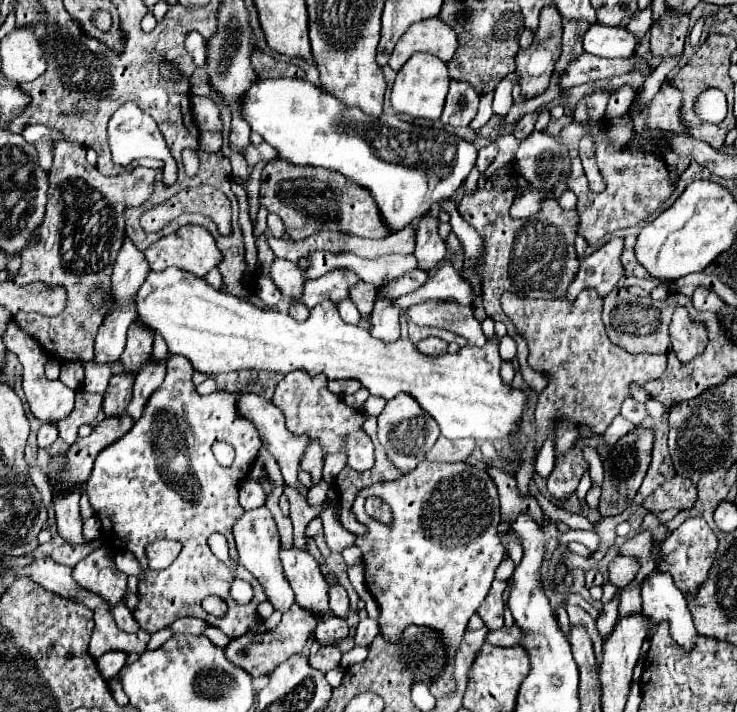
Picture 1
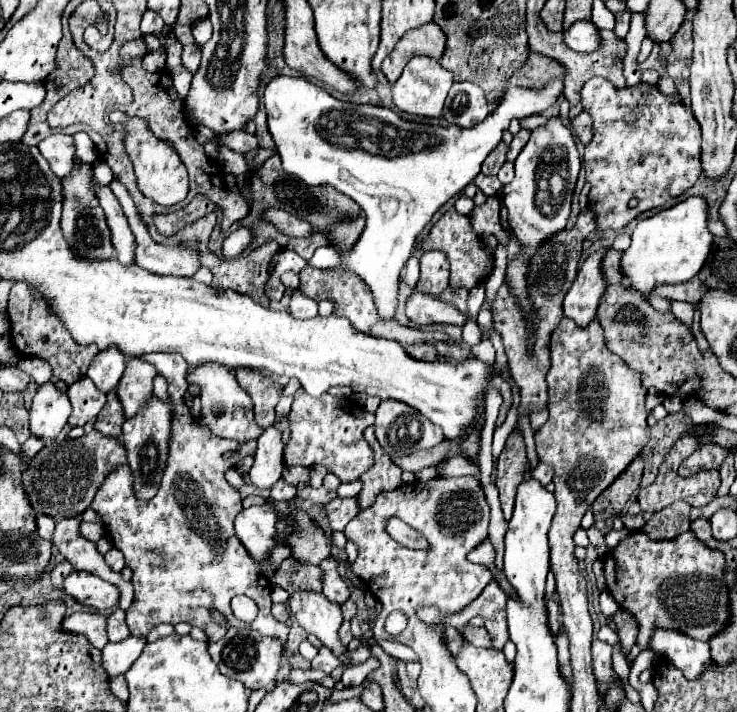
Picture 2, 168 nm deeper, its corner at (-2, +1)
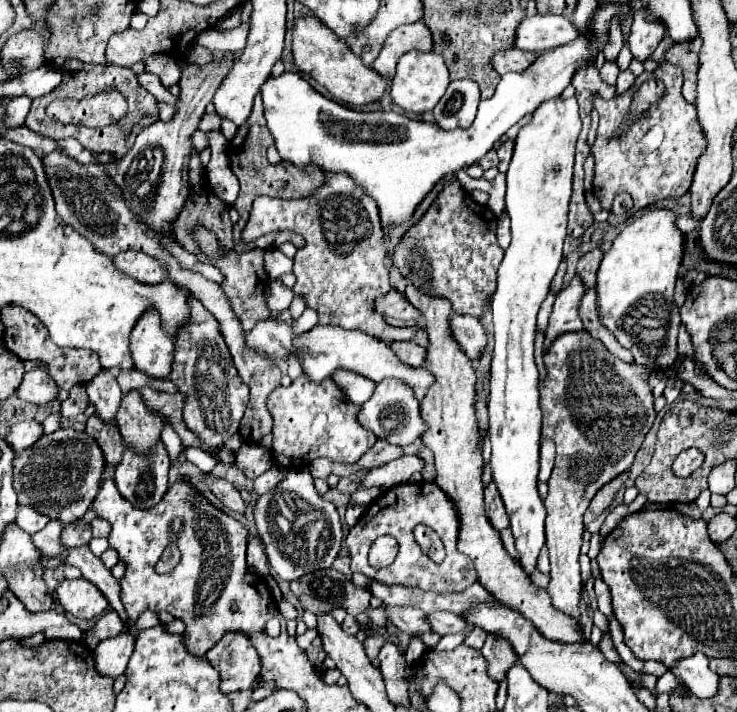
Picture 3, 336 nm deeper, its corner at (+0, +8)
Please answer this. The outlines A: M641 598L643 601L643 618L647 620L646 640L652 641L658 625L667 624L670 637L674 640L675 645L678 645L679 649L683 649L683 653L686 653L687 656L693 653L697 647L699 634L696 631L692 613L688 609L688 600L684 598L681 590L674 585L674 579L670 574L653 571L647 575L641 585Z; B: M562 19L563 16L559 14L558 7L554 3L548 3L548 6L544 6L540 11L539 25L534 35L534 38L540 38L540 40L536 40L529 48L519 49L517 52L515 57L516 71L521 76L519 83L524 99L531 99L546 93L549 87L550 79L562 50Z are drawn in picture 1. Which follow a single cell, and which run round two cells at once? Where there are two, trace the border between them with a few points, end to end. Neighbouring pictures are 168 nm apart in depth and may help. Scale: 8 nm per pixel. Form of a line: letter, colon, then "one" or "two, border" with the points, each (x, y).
A: one
B: one

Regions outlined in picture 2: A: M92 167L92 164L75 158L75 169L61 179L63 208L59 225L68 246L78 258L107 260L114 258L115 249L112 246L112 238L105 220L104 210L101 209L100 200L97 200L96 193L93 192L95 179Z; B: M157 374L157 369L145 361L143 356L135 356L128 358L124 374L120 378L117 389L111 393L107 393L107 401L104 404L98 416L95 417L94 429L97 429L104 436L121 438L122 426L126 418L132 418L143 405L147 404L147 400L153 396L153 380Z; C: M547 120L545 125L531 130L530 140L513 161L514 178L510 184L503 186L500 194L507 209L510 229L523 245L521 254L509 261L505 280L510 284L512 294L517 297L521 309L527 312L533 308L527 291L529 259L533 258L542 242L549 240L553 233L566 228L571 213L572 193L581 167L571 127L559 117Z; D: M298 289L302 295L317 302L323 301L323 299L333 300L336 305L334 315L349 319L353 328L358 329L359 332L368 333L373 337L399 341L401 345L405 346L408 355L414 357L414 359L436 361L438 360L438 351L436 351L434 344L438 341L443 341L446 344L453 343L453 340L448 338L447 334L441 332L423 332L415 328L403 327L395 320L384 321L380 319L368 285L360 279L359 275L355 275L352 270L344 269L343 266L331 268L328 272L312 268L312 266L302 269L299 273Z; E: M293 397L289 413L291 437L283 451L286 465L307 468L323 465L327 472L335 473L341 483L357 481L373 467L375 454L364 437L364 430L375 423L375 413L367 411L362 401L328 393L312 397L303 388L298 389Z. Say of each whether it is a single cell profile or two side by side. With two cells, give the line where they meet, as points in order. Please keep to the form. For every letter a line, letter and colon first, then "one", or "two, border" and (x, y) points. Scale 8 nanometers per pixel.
A: one
B: two, border (115, 390), (120, 406), (127, 417)
C: one
D: two, border (433, 344), (420, 342), (405, 346)
E: one

